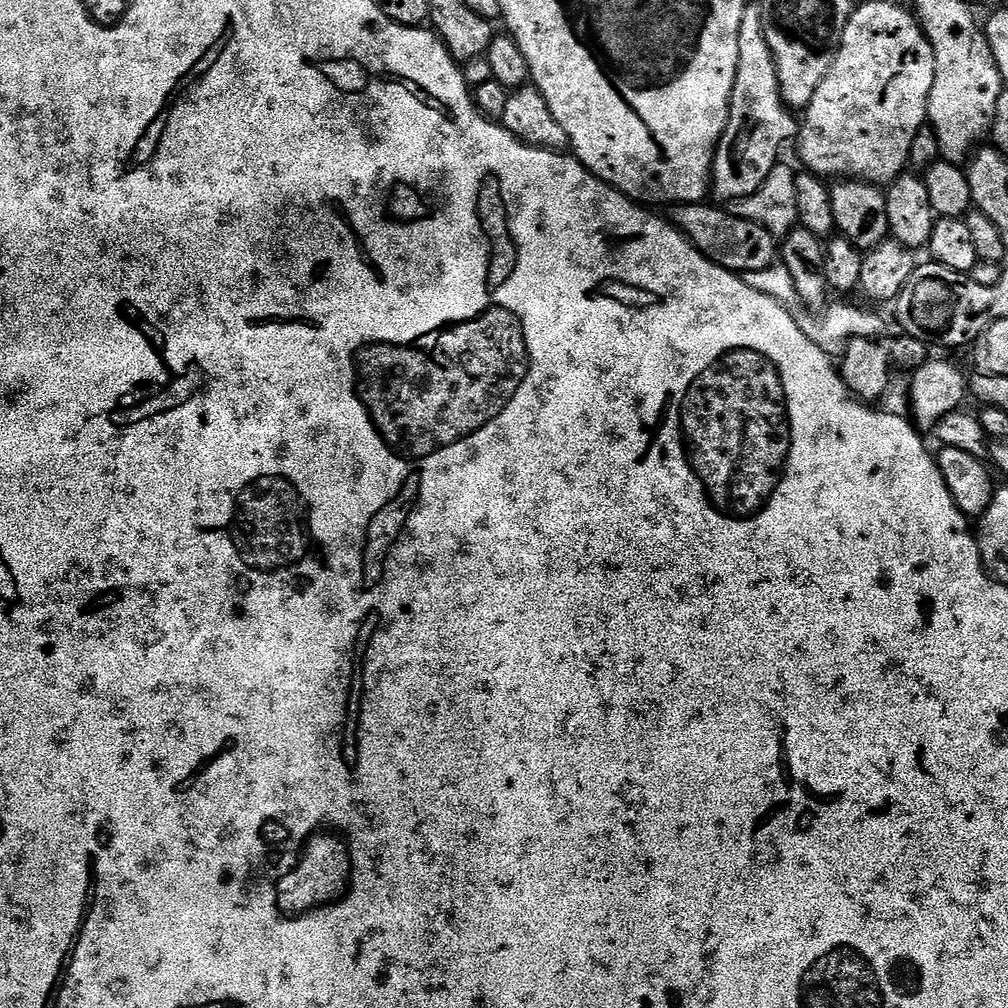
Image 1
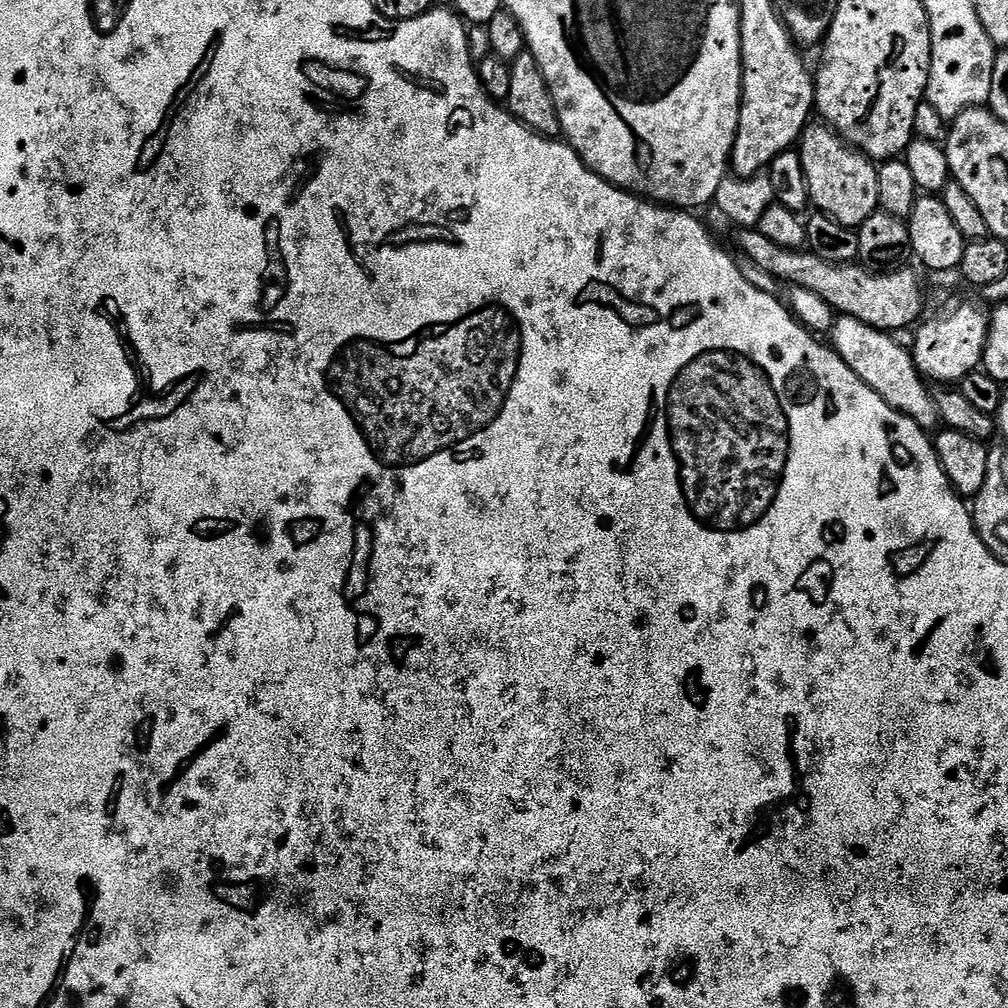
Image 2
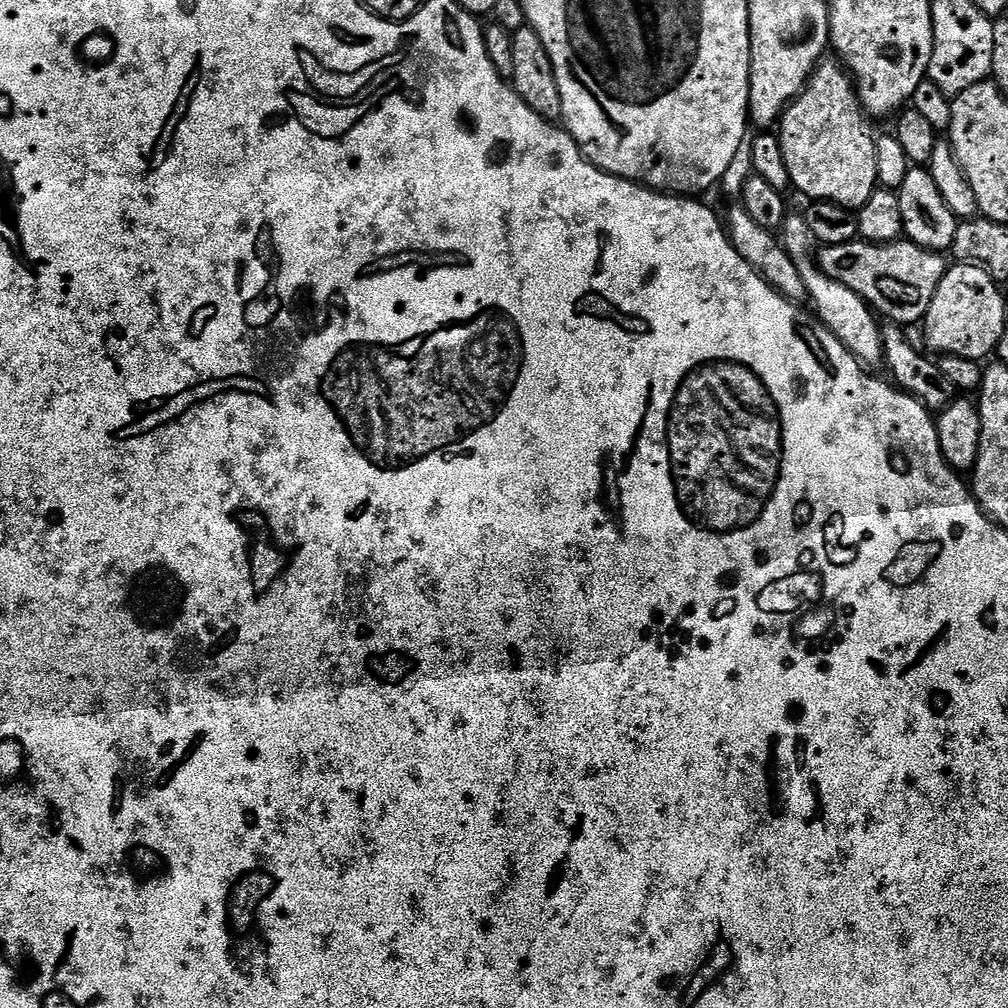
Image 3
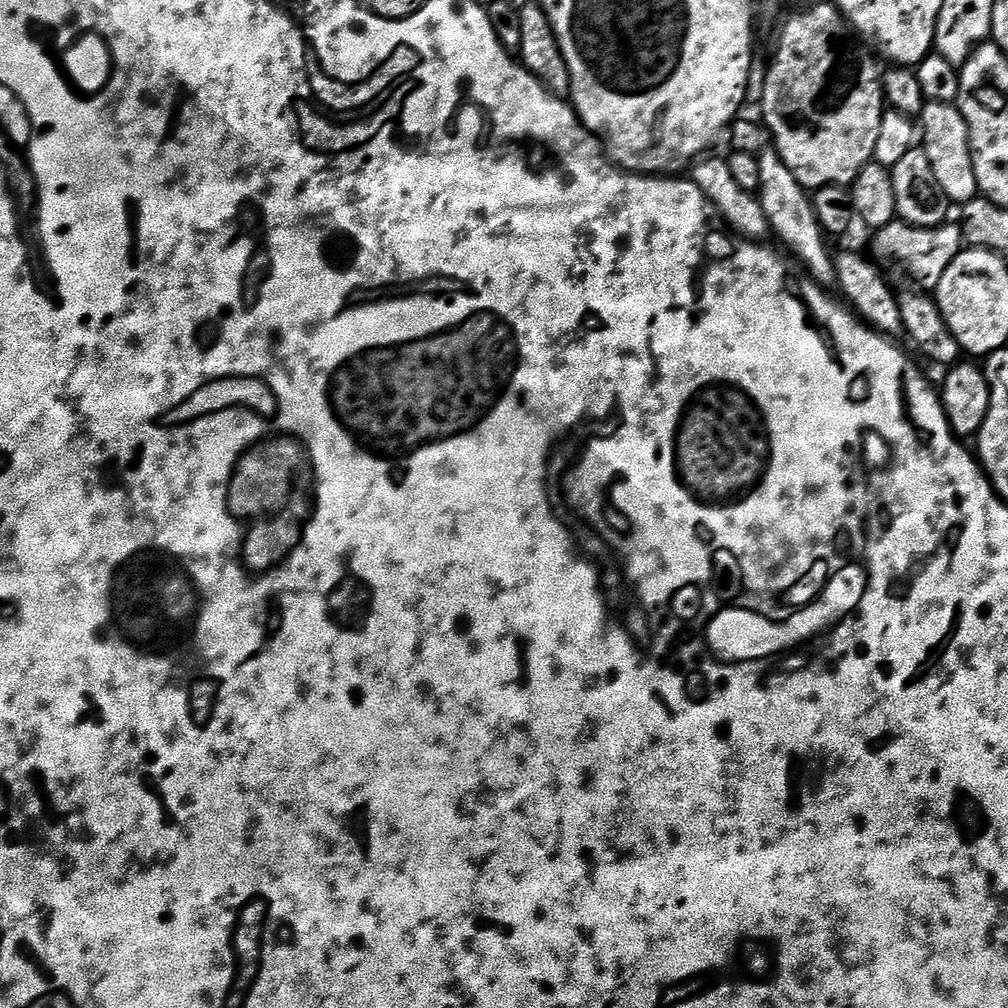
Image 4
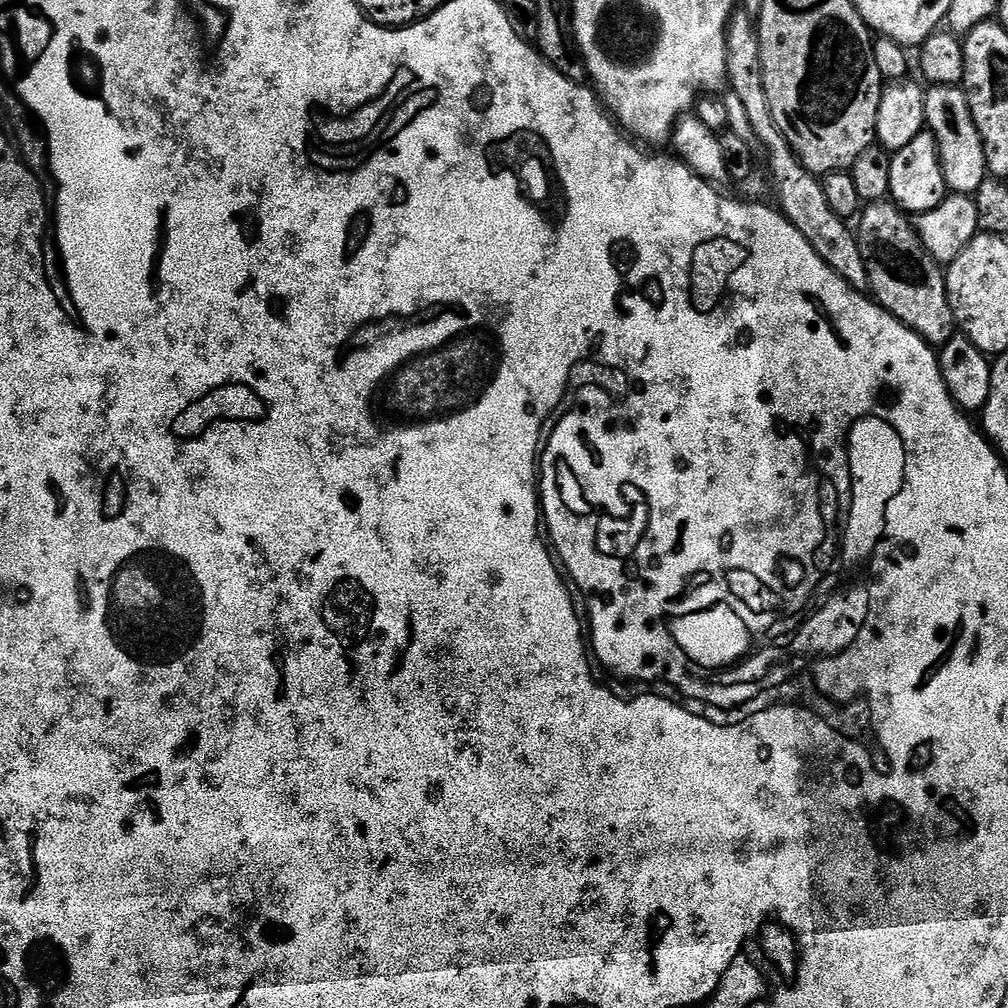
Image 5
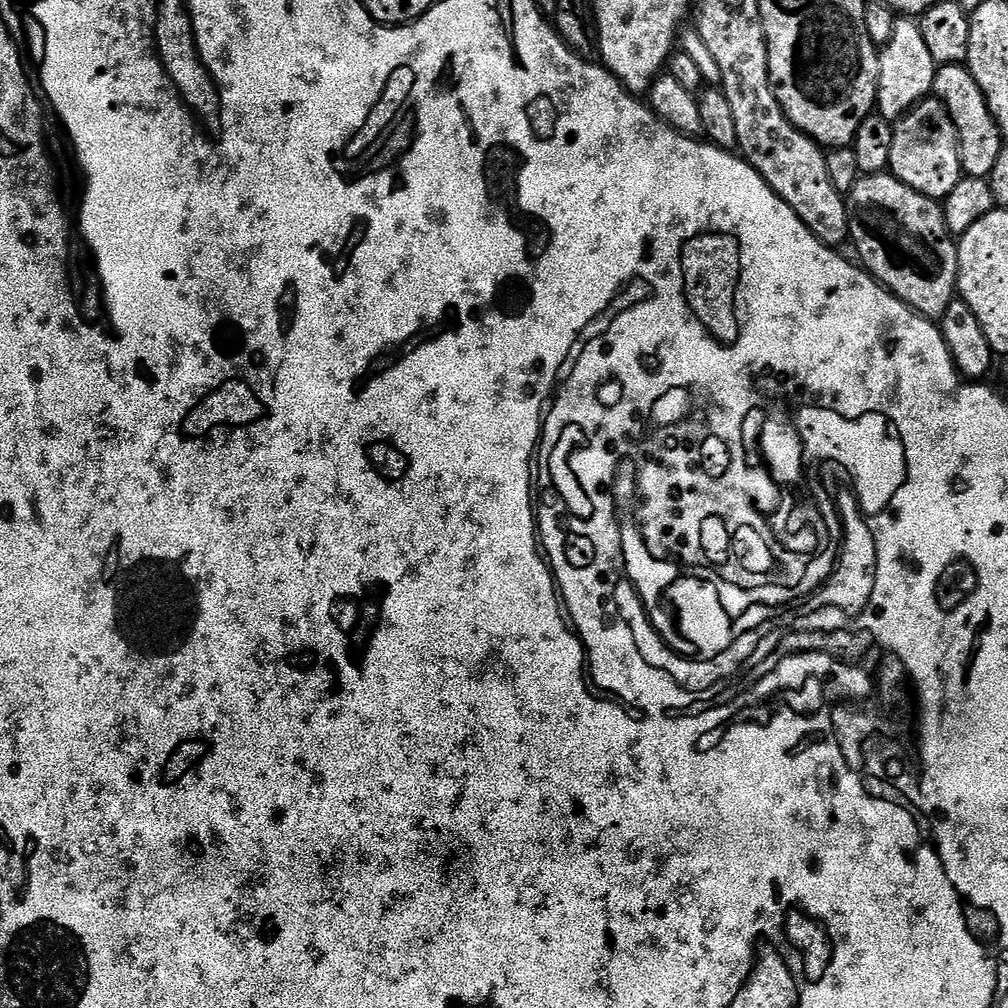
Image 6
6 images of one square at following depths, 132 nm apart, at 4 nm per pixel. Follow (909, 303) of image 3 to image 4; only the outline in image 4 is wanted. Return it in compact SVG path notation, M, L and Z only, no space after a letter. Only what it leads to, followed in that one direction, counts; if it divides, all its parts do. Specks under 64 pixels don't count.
M897 218L886 226L875 229L873 236L876 237L872 240L871 255L880 262L897 260L924 290L934 290L938 282L942 282L946 266L950 266L950 262L954 262L954 258L958 258L965 247L964 235L960 233L960 225L956 222L945 222L939 228L919 228Z

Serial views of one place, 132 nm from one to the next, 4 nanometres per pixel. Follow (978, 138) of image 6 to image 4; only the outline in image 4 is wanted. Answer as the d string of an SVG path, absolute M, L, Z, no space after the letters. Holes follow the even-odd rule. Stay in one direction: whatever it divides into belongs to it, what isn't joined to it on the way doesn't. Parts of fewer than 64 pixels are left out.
M925 103L924 111L918 117L922 125L922 147L926 158L930 158L930 166L934 170L934 178L938 186L946 194L953 205L959 206L977 199L978 189L974 178L974 162L970 154L968 127L960 116L955 104ZM924 123L924 128L923 124Z

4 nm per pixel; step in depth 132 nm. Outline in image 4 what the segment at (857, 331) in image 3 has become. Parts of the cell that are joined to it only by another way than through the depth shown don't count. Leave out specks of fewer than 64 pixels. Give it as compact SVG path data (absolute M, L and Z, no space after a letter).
M766 148L759 153L758 195L766 213L771 233L780 238L781 242L802 262L807 275L811 276L820 287L833 287L836 281L836 264L833 253L826 246L826 236L814 214L811 197L794 174L777 155L775 149Z

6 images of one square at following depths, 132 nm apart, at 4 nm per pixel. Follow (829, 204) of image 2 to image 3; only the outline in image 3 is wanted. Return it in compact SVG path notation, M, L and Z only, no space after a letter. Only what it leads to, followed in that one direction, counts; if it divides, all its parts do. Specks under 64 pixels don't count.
M827 60L817 64L808 83L778 121L782 158L786 158L792 188L809 196L809 201L825 200L858 210L870 202L870 194L878 187L878 157L874 155L876 136L868 125L869 117L860 107L851 75L843 63Z

